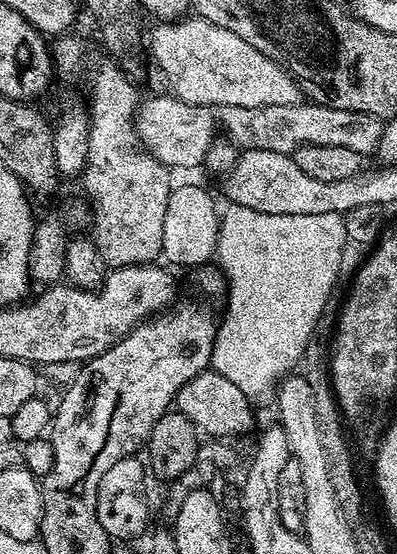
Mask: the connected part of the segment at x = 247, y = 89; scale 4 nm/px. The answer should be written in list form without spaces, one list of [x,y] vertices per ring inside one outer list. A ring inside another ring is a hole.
[[[184,17],[178,21],[159,21],[154,24],[156,27],[151,31],[151,59],[159,66],[159,71],[163,74],[163,79],[167,82],[166,90],[175,98],[185,101],[189,105],[201,105],[202,107],[244,107],[245,109],[257,109],[265,105],[293,105],[300,102],[301,88],[289,72],[278,67],[269,57],[265,57],[265,53],[257,53],[257,49],[253,49],[253,45],[249,45],[249,41],[241,41],[241,37],[237,37],[237,33],[229,33],[229,29],[221,29],[221,25],[213,25],[209,21],[198,17]]]

